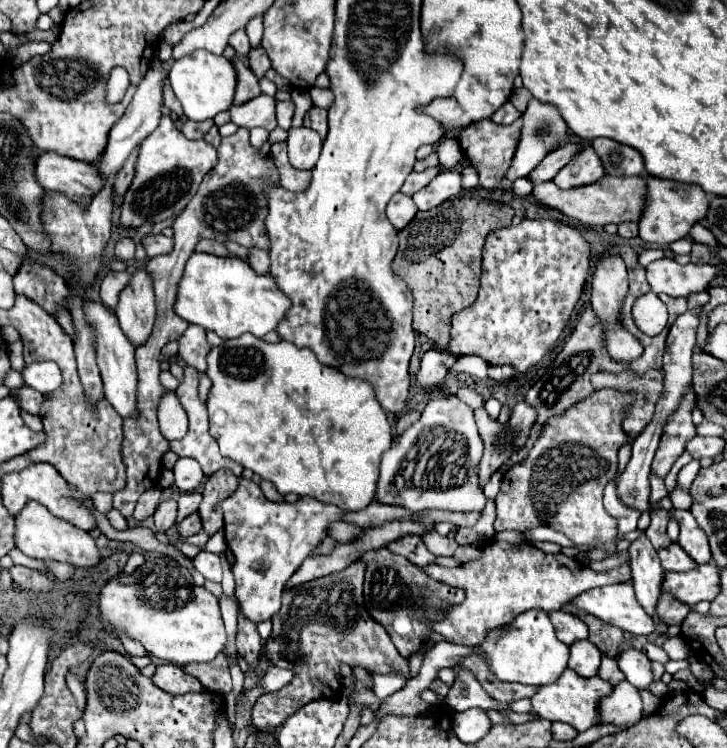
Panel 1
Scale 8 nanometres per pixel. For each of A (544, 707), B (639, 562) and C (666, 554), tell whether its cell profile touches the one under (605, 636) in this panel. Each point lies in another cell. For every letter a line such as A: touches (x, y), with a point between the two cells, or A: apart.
A: apart
B: apart
C: apart

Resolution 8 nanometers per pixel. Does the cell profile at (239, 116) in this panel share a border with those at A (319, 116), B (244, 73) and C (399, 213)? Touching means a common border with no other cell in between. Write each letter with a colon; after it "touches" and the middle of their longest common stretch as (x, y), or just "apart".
A: apart
B: touches (247, 100)
C: apart

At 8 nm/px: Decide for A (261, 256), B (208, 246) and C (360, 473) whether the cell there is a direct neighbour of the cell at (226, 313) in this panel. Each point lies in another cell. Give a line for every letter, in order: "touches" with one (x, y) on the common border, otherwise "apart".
A: touches (254, 268)
B: touches (212, 254)
C: touches (243, 334)

